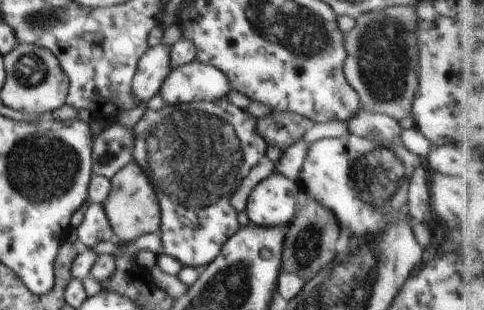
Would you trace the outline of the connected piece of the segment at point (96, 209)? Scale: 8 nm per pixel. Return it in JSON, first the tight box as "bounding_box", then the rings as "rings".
{"bounding_box":[76,203,114,248],"rings":[[[89,203],[83,220],[76,230],[79,241],[88,248],[99,242],[114,239],[113,229],[107,219],[104,204]]]}

